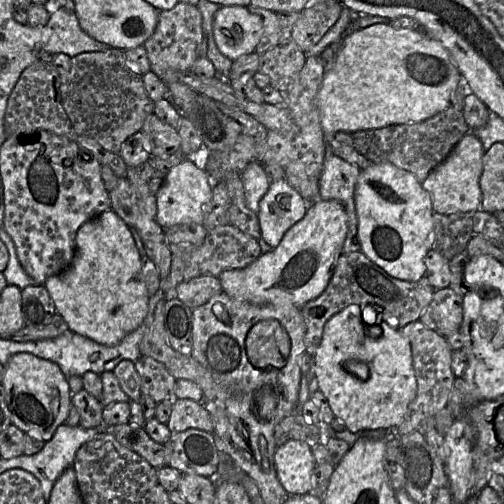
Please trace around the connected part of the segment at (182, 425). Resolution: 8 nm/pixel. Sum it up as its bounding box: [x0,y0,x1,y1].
[167,399,214,433]

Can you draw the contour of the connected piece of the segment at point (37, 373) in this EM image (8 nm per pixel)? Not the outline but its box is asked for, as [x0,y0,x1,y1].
[1,352,73,441]

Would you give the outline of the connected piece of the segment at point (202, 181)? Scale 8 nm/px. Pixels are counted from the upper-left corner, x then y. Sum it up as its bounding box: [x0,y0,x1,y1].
[155,159,213,229]

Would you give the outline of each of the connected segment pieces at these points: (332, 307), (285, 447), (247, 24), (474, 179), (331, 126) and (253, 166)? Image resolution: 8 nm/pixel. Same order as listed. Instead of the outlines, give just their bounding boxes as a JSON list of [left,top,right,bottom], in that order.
[[300,251,435,357],[274,440,316,495],[213,6,262,61],[421,132,484,213],[317,21,460,134],[241,160,272,214]]

